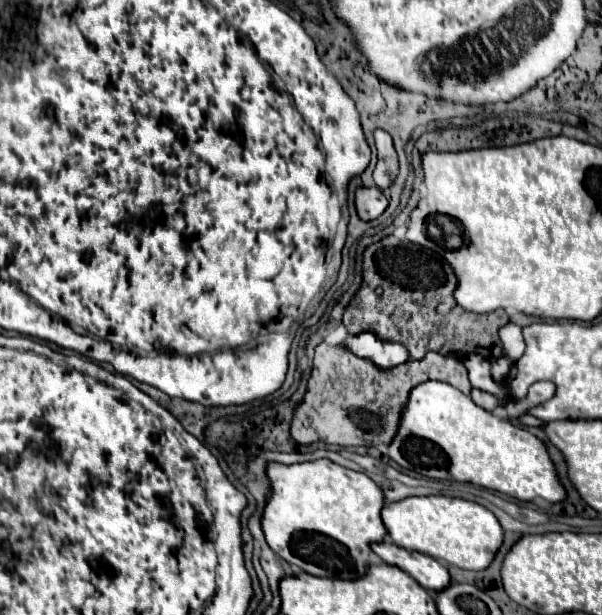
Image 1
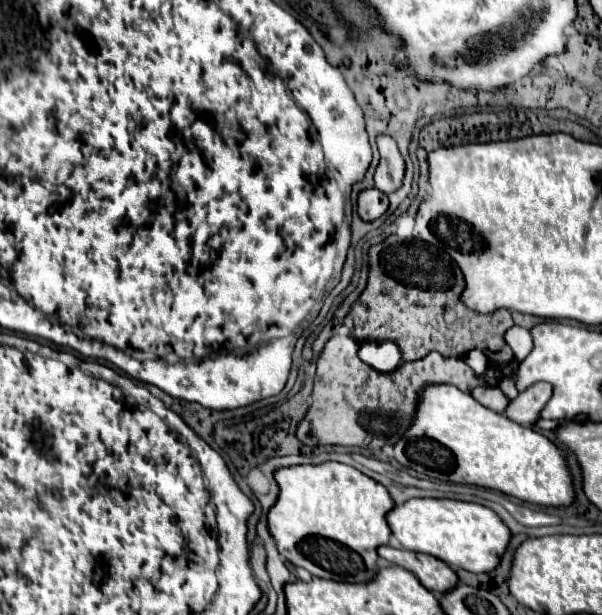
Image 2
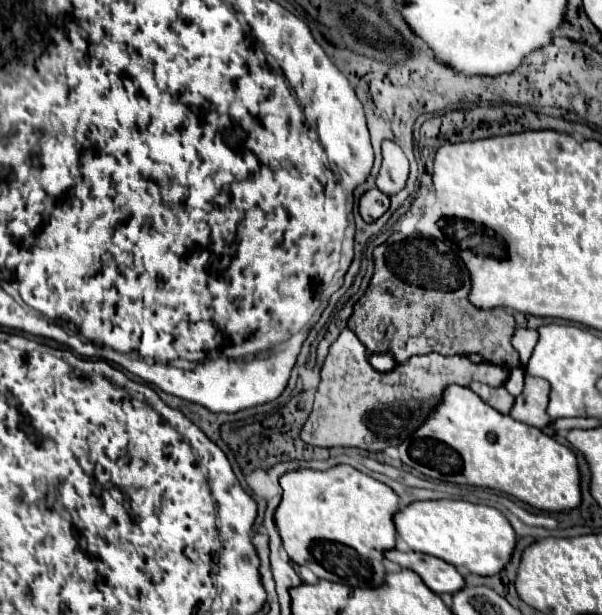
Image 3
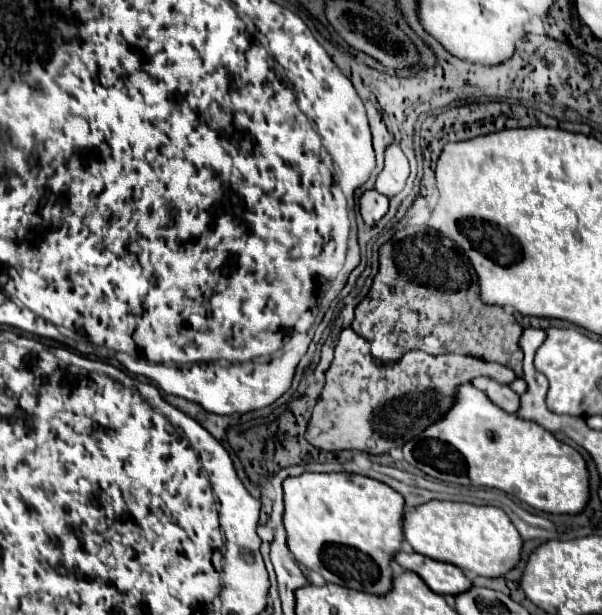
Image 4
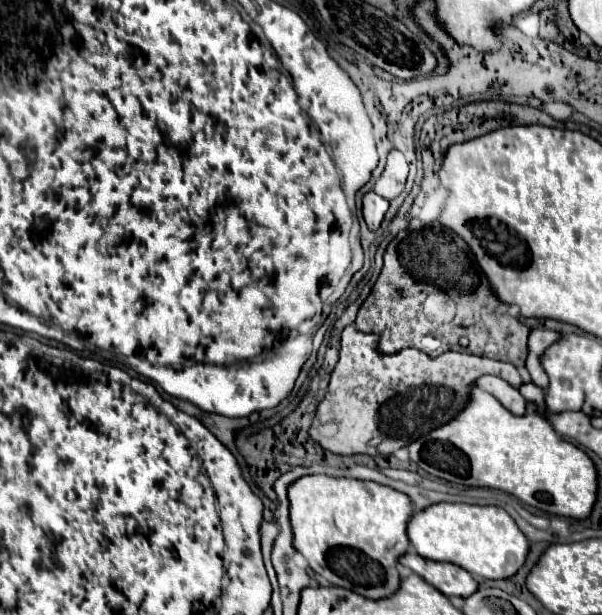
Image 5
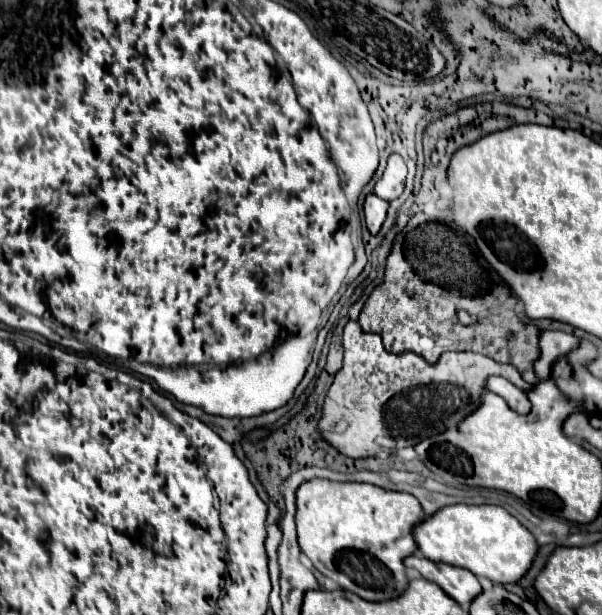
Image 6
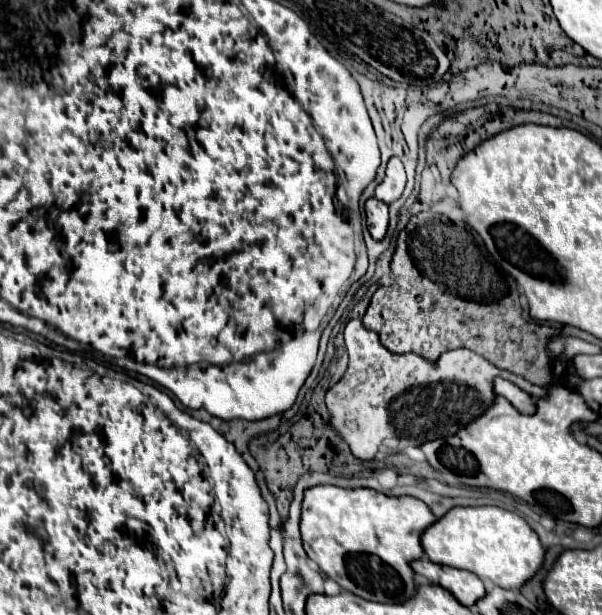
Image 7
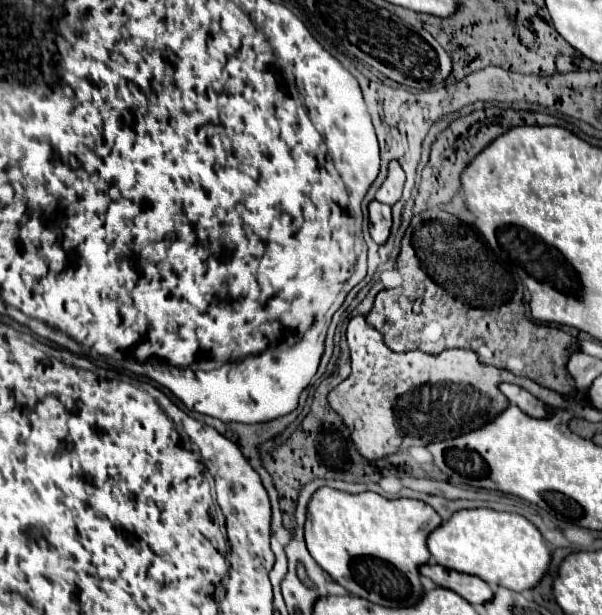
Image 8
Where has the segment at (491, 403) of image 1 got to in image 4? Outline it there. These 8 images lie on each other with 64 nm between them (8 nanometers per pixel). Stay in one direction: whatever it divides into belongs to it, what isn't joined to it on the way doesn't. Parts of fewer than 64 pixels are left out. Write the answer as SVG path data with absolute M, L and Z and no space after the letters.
M476 378L472 384L476 388L480 388L498 408L502 408L508 414L516 414L516 410L518 410L518 394L514 394L508 386L498 384L492 378Z

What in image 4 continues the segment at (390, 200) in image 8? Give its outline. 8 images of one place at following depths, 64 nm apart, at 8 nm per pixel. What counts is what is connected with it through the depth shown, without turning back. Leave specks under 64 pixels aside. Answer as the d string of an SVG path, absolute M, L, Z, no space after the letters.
M390 144L384 152L384 168L378 174L376 180L376 190L388 198L396 196L404 186L406 186L406 178L410 174L408 168L408 158L404 156L404 152L400 150L400 146Z

